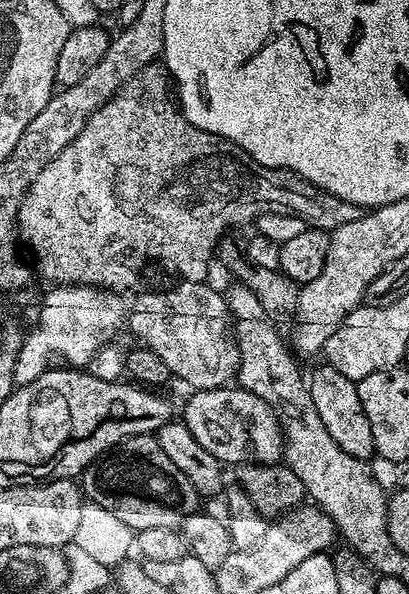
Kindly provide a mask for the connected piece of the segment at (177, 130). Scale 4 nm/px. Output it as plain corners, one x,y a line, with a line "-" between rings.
153,63
145,67
140,73
135,73
129,81
124,84
124,88
119,93
115,93
109,101
98,111
94,111
88,117
88,122
78,131
76,138
61,151
30,183
30,187
25,191
24,198
20,204
20,210
16,216
16,228
21,242
32,252
31,264
35,272
40,273
46,280
52,281
53,286
58,285
93,285
96,289
111,289
113,291
123,290
123,285
127,281
132,281
136,277
136,272
151,259
152,253
156,253
156,261
164,269
169,269
172,273
177,273
177,278
186,281
207,282
208,264
213,264
216,247
220,243
221,237
225,236
235,225
244,225
255,222
256,218
273,213
274,215
290,215
304,221
305,226
313,229
331,231
350,223
354,219
362,219
366,210
361,205
346,203
346,199
338,199
338,195
330,195
330,191
319,189
314,183
302,179
296,173
291,173
289,169
275,169
266,167
258,163
242,147
214,135
210,131
202,131
194,127
184,117
183,112
178,108
177,102
168,98
168,81
170,85
170,74
163,64

